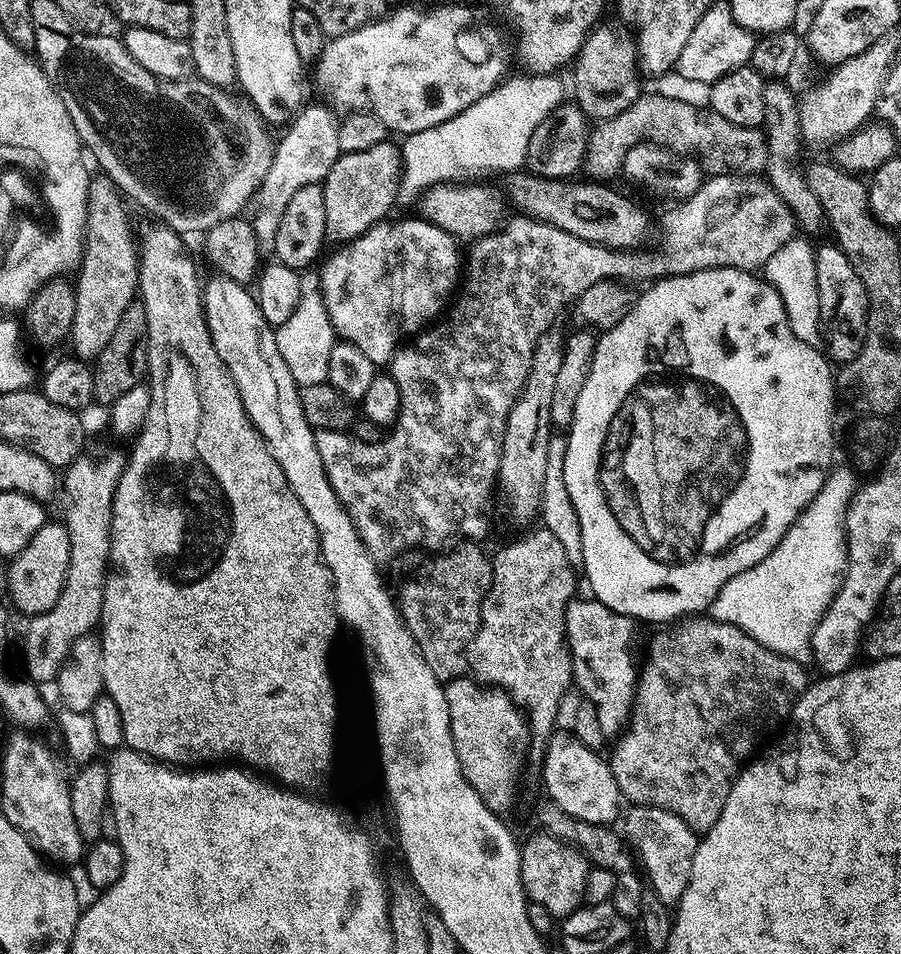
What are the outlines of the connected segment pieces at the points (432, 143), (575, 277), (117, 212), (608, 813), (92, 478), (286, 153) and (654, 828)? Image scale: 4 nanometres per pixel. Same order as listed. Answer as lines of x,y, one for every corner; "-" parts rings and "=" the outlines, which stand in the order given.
556,74
509,75
507,79
491,88
486,95
478,98
466,110
454,118
434,126
430,130
418,130
403,137
399,145
402,161
400,190
406,197
417,197
430,184
456,182
461,179
460,172
504,172
510,174
525,167
530,146
530,134
538,130
538,122
546,118
559,104
565,103
564,84
=
725,174
723,176
708,176
704,183
701,184
700,189
691,198
673,203
669,208
672,209
660,220
660,245
652,253
638,252
642,250
608,248
605,244
591,244
574,234
566,234
566,230
558,230
558,226
550,226
546,222
533,220
532,217
523,214
517,215
517,220
510,221
511,219
509,219
499,230
489,233
488,236
483,236
481,240
475,241
469,247
472,249
466,252
466,267
462,272
462,283
459,285
458,295
446,312
448,324
436,322
431,326
425,327
415,339
408,342
413,342
413,344
405,343
403,346
397,347
396,355
392,358
390,368
400,387
402,402
400,403
400,417
396,419
391,431
385,435
383,440
373,444
357,440
355,436
348,432
331,432
330,430
316,432
318,454
322,454
322,466
330,478
330,486
334,486
334,494
338,494
338,502
342,502
342,506
350,514
350,518
354,522
354,526
358,530
366,550
376,561
392,560
399,552
404,552
407,548
414,547
419,540
428,548
436,548
432,550
443,549
445,546
451,545
457,538
463,538
468,542
483,541
483,536
488,532
488,503
492,500
492,488
494,492
500,475
500,455
502,454
506,422
508,421
510,410
514,406
514,402
519,398
520,391
523,390
526,378
532,369
532,352
536,348
536,343
539,342
540,337
555,325
552,323
559,318
560,311
567,304
569,307
583,292
590,290
590,286
594,282
599,280
618,280
621,282
648,280
644,282
655,282
663,280
665,276
685,276
691,272
701,272
707,268
760,270
763,269
764,264
770,258
770,254
774,254
774,250
778,250
778,246
782,246
787,240
793,239
798,232
796,219
790,214
786,202
782,202
782,198
778,198
778,194
773,190
767,179
761,178
759,175
737,176
735,174
=
96,176
87,183
84,253
76,272
74,321
68,339
69,345
72,344
71,353
85,362
93,361
106,348
123,311
136,298
139,289
138,248
131,238
123,195
108,176
=
571,731
556,732
544,748
544,788
547,799
558,802
566,814
582,818
582,822
611,825
616,815
619,817
622,797
618,782
614,782
612,765
603,760
600,752
590,750
578,742
=
123,451
112,452
101,460
91,460
88,454
81,454
63,469
64,517
62,517
62,523
70,534
70,566
66,570
66,582
62,586
62,594
58,594
58,602
54,602
50,610
31,617
27,621
28,629
24,632
24,668
28,671
25,673
27,679
37,686
51,685
70,654
70,646
74,646
78,638
89,635
99,625
104,601
104,581
110,568
112,503
118,482
124,473
125,463
126,456
=
323,103
310,104
301,107
291,117
289,124
292,125
285,130
281,140
275,141
270,170
266,170
266,178
262,178
262,186
258,186
256,191
258,215
250,223
256,244
264,254
274,253
274,234
278,234
278,222
282,222
282,214
290,198
294,198
295,192
302,190
302,186
321,183
342,154
338,146
338,120
332,117
333,109
=
637,804
629,807
627,812
623,817
625,820
622,832
631,851
638,857
638,864
641,864
639,867
646,877
647,887
652,888
654,894
658,894
658,898
662,898
664,904
669,906
679,904
690,882
690,866
694,866
694,854
698,843
697,833
693,832
690,826
686,826
682,818
670,814
670,810

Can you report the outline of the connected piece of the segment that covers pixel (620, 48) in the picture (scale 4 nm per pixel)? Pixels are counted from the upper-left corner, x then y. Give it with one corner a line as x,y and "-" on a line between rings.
597,27
588,33
584,45
574,57
576,73
572,80
576,83
574,103
588,117
589,121
599,122
622,114
642,94
640,80
642,73
638,67
636,45
631,35
623,36
612,28

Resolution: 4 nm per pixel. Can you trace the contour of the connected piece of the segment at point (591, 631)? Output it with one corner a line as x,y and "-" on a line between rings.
573,598
564,614
564,643
572,663
572,683
583,699
598,710
598,722
605,738
612,738
625,727
630,716
632,694
638,675
637,661
632,661
631,616
623,616
595,598

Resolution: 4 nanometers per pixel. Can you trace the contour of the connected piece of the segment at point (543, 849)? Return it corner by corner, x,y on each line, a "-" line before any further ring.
547,834
523,841
520,850
520,877
524,894
531,903
546,906
553,918
563,918
584,904
584,886
589,863
584,855

